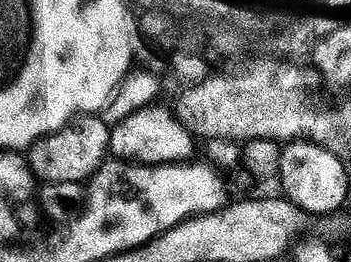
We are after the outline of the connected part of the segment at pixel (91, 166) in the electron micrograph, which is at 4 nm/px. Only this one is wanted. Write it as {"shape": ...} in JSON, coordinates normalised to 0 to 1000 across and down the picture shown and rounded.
{"shape":[[[274,431],[231,435],[208,450],[205,466],[185,477],[174,500],[120,523],[105,546],[77,565],[80,641],[91,649],[94,672],[125,706],[142,698],[248,702],[313,592],[319,504],[311,473],[296,473],[285,450],[288,443]]]}

